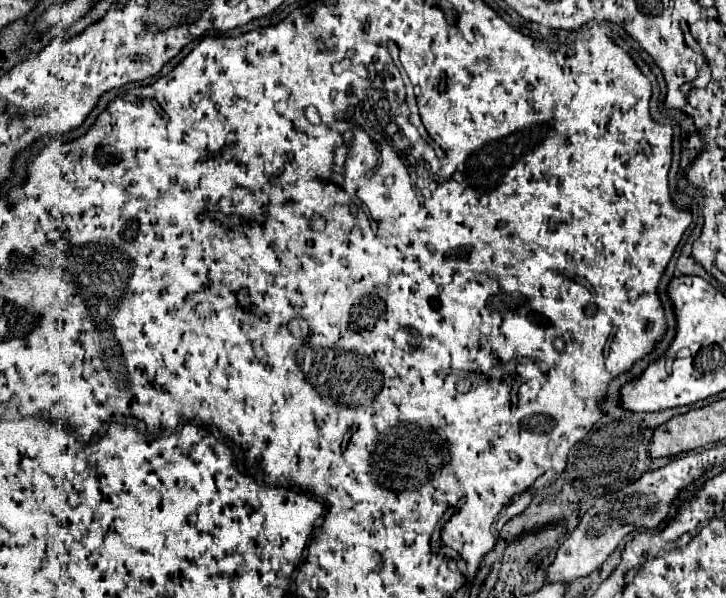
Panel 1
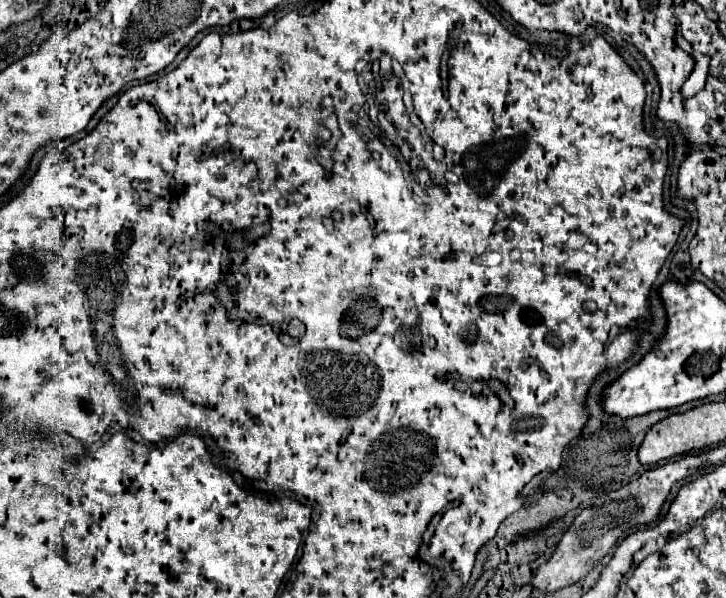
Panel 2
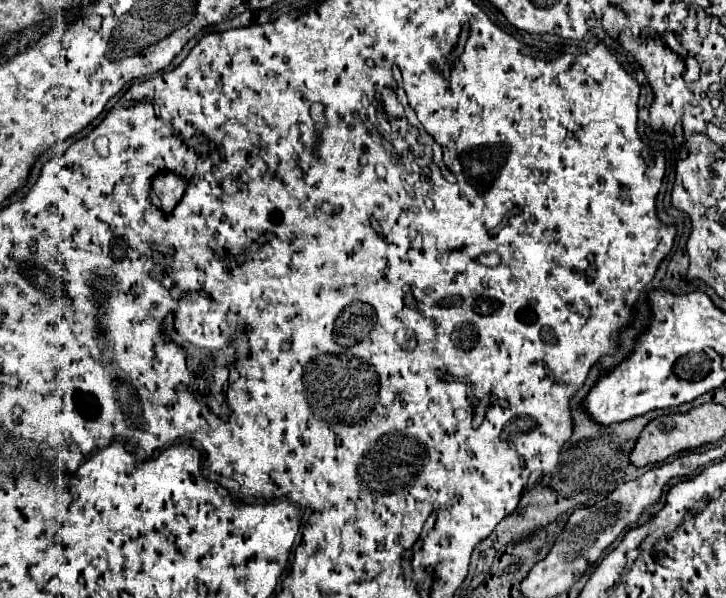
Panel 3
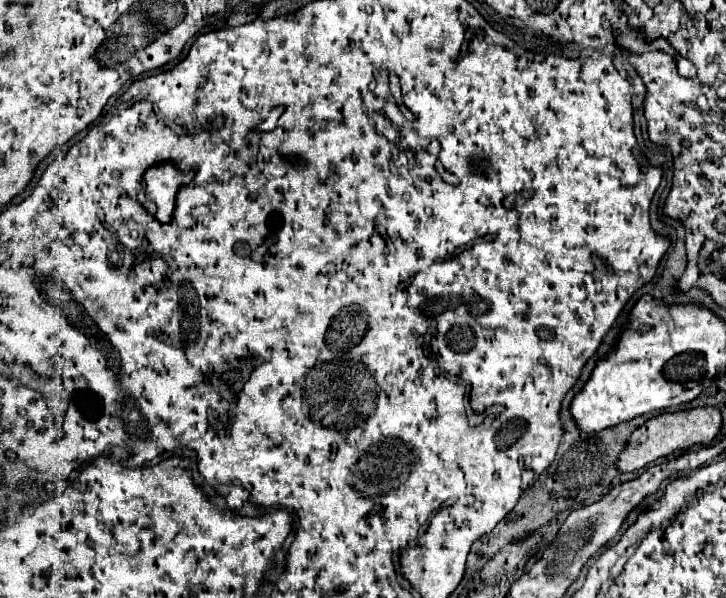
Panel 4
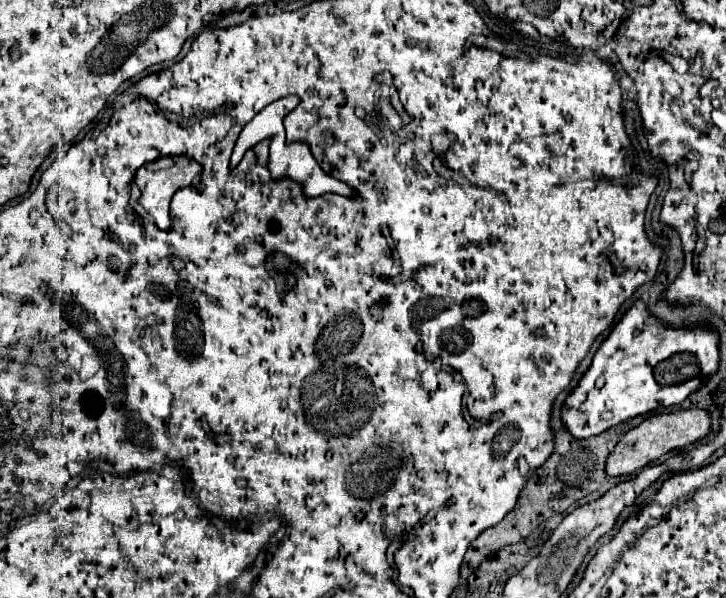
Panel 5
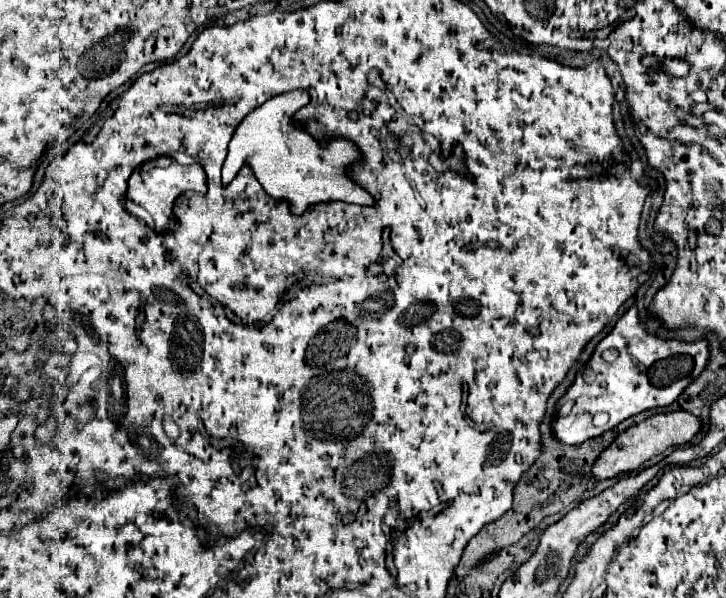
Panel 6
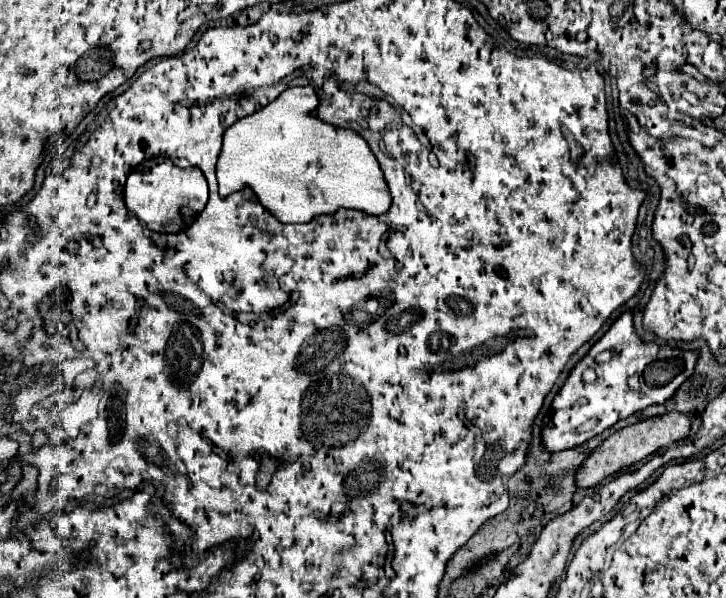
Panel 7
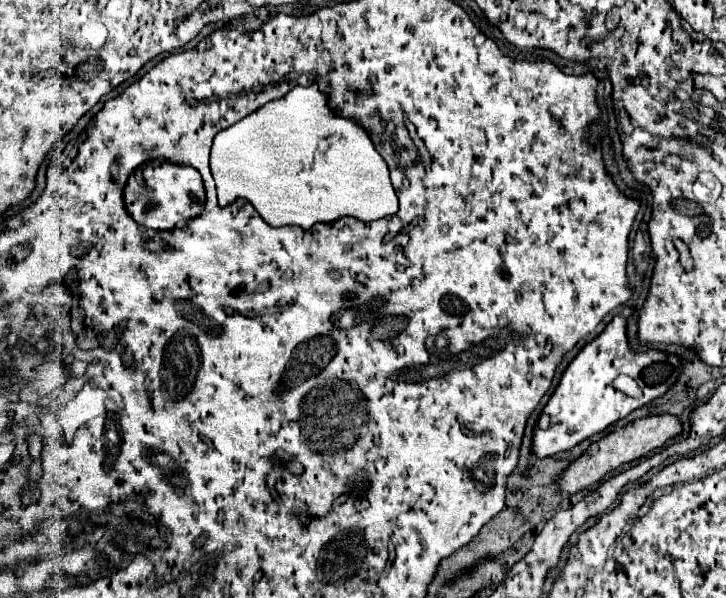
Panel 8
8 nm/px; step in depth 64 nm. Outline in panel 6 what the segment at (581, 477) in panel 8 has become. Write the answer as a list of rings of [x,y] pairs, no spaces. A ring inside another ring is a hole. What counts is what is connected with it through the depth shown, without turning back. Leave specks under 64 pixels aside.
[[[686,410],[650,416],[644,422],[630,426],[626,432],[618,434],[616,440],[610,444],[610,448],[606,448],[600,454],[596,468],[592,468],[592,474],[598,480],[610,480],[610,478],[618,478],[620,474],[628,474],[632,470],[638,470],[644,462],[648,462],[654,456],[660,456],[664,450],[680,446],[680,444],[688,444],[700,430],[702,430],[700,416],[686,412]]]

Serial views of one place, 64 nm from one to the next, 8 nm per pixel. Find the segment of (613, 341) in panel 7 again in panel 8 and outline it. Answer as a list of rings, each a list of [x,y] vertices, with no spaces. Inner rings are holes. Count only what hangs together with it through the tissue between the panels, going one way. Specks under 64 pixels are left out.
[[[614,316],[612,322],[604,328],[604,332],[596,340],[586,344],[562,374],[558,388],[554,390],[550,402],[544,408],[544,414],[550,416],[550,428],[534,430],[534,440],[532,440],[534,456],[544,458],[570,450],[578,446],[582,440],[604,432],[610,424],[628,416],[632,410],[642,408],[652,400],[658,400],[668,392],[668,388],[672,388],[672,384],[676,384],[682,364],[684,364],[682,358],[670,352],[658,352],[658,350],[648,350],[642,354],[630,352],[626,318]],[[620,374],[628,374],[638,380],[642,388],[640,398],[632,398],[612,386],[612,382]]]

